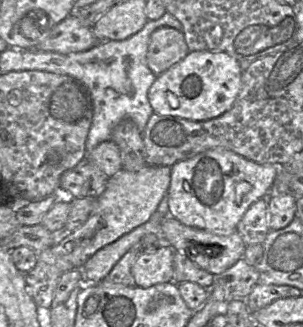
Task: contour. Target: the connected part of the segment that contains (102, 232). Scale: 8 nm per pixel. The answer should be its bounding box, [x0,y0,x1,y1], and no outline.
[51,166,170,260]

